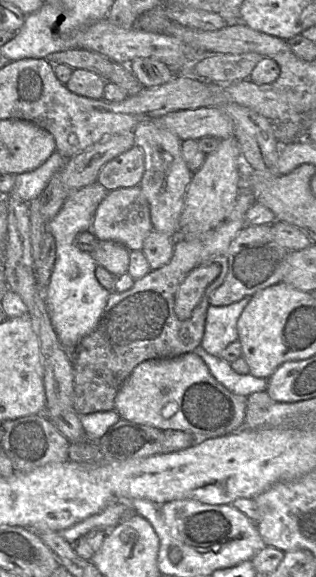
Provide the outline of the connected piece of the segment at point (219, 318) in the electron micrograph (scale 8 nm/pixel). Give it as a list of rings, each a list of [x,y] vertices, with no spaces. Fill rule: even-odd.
[[[250,296],[227,306],[209,305],[200,346],[210,355],[221,357],[223,350],[238,339],[237,321]]]

